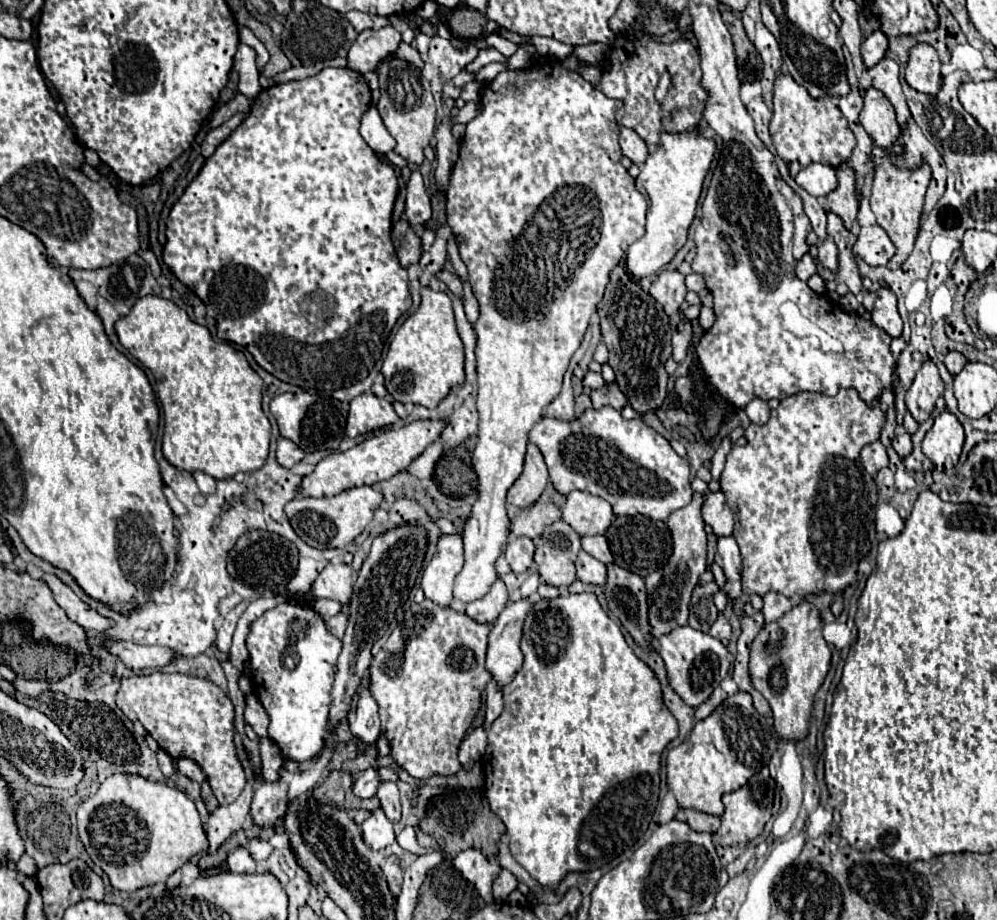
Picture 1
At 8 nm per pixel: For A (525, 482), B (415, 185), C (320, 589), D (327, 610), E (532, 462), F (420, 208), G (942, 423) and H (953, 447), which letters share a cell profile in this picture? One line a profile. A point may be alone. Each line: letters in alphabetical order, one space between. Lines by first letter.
A E
B F
C
D
G H

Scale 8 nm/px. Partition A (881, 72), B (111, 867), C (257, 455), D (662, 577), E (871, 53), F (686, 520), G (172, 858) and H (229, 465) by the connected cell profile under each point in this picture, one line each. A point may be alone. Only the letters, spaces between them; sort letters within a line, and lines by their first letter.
A
B G
C H
D F
E

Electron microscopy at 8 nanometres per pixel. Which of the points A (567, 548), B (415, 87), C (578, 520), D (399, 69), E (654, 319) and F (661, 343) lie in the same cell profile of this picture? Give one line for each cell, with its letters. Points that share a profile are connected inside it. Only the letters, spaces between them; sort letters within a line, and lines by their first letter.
A
B D
C
E F

